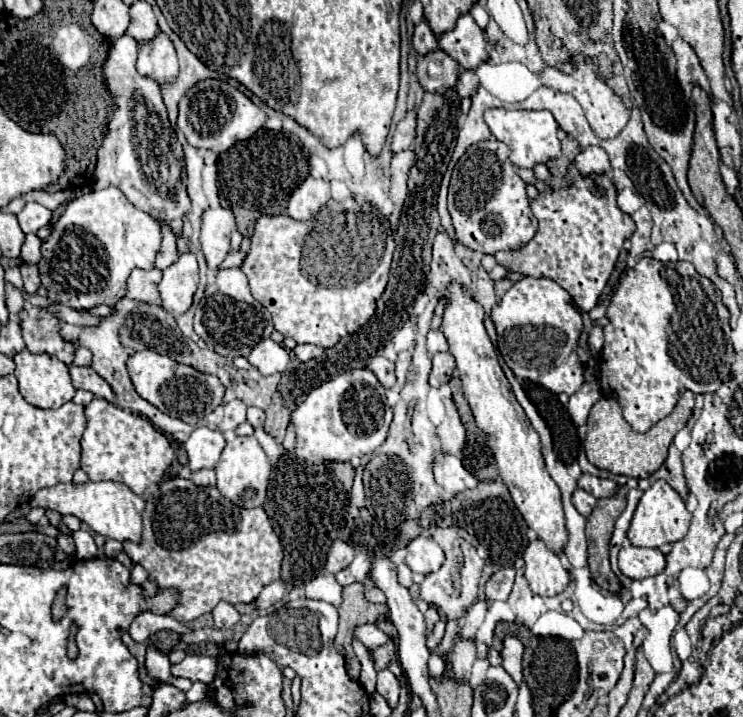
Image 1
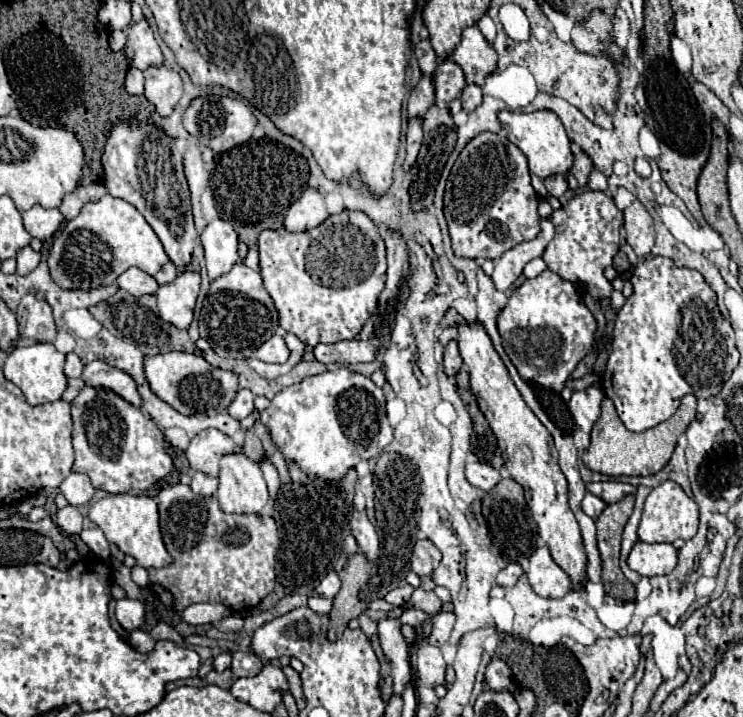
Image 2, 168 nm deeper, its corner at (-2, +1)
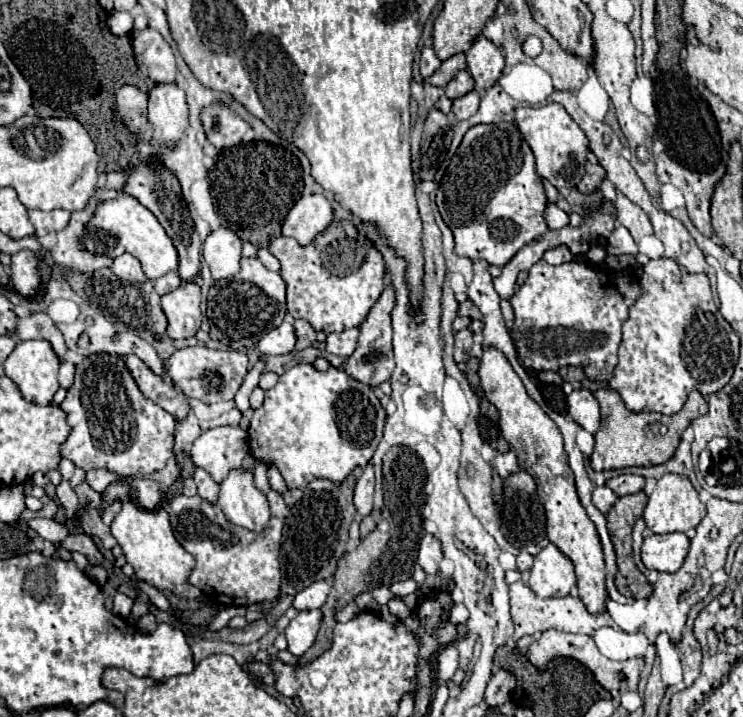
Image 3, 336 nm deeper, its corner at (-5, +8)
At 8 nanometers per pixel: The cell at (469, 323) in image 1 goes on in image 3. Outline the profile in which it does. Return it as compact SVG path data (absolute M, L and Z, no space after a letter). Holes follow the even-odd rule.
M483 346L479 378L483 392L491 404L499 410L499 428L503 438L509 442L511 450L517 454L519 466L529 472L541 492L547 496L543 498L543 508L547 516L547 538L573 562L577 574L577 588L579 598L587 606L589 612L603 612L605 610L605 562L603 550L597 536L597 530L589 516L583 512L575 492L575 480L571 476L571 468L567 464L567 454L563 450L563 438L557 424L541 410L541 406L525 392L521 378L511 368L509 360L503 352L493 346Z

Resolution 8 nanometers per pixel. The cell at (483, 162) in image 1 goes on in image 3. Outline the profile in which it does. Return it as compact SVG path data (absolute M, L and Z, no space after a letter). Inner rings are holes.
M477 124L475 128L467 130L437 190L437 206L443 222L455 236L455 254L471 260L483 258L495 266L507 264L521 246L547 232L547 224L543 220L547 200L541 178L535 172L535 156L515 124Z

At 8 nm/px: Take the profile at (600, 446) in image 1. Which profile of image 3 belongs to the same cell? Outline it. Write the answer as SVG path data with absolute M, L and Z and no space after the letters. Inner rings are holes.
M609 388L597 390L595 396L601 404L601 428L595 434L595 448L589 464L597 472L611 470L611 468L627 468L627 466L655 466L667 462L679 446L683 430L697 416L707 412L707 402L697 390L691 392L683 410L673 416L665 416L657 412L643 412L643 414L627 412L621 396Z

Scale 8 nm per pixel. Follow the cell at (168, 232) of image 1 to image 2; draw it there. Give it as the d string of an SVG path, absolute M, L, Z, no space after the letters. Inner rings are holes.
M170 261L170 263L166 263L166 265L162 267L160 273L154 275L154 279L158 281L158 285L164 285L164 283L172 283L172 281L176 279L176 275L178 275L178 269L176 269L176 265Z

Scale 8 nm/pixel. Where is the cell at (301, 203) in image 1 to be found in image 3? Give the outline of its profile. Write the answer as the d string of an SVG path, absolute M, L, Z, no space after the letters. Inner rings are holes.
M309 194L295 202L283 222L283 236L295 238L299 244L309 244L333 220L333 210L323 194Z

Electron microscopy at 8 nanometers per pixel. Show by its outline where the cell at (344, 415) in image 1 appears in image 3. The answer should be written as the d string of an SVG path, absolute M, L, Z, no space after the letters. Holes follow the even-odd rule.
M297 364L287 370L279 382L265 392L265 402L255 410L249 426L251 454L265 464L273 464L283 474L289 486L305 488L311 478L327 478L333 482L343 482L357 466L365 466L375 454L383 430L385 430L385 408L375 396L375 388L363 384L345 370L329 366L329 370L319 372L313 364Z

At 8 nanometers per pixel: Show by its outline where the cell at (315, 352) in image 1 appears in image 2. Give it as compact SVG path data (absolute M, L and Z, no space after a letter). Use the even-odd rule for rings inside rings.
M360 339L340 341L332 345L316 345L314 355L324 365L336 365L336 363L368 363L376 359L376 349L372 343L364 343Z

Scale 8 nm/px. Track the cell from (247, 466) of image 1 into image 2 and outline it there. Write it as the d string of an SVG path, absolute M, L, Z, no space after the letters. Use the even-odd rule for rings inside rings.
M244 453L222 457L218 479L216 499L224 513L260 513L268 503L268 489L260 465Z

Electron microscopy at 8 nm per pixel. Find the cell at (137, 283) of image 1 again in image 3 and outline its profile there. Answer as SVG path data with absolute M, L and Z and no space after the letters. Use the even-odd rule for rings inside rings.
M123 254L123 256L115 258L111 270L121 280L127 280L127 282L145 282L147 280L147 276L145 276L139 260L135 256L131 256L131 254Z

